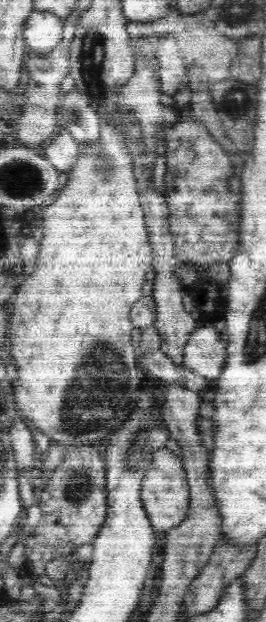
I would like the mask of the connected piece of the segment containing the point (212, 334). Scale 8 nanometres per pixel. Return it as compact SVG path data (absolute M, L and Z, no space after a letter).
M200 324L187 338L184 367L215 381L228 357L228 337L223 331Z

